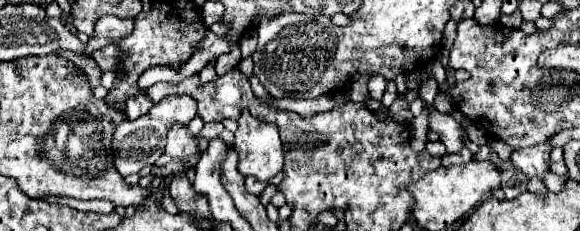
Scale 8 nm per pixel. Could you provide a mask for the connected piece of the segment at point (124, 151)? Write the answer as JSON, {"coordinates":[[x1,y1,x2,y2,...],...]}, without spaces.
{"coordinates":[[168,96,164,100,160,100,158,104,152,106,152,110,144,116,140,116,138,120,124,120,112,136,112,144,114,144,114,166,118,170,120,176,128,176,128,174,136,174,140,172,144,166,152,166,158,156,164,152,164,144,166,144,166,134,174,124,182,124,186,126,192,118,196,116,196,100,190,96]]}

